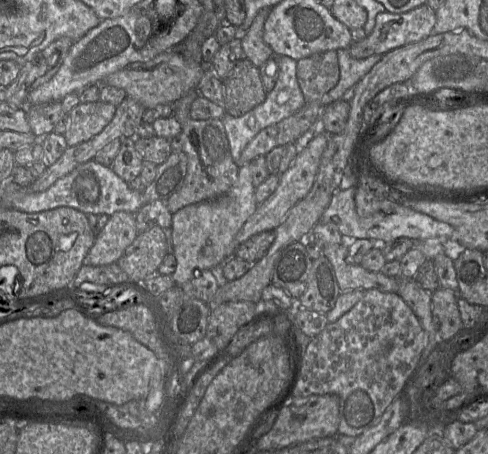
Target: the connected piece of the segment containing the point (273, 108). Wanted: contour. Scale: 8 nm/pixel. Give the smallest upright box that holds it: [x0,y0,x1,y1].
[221,56,305,162]

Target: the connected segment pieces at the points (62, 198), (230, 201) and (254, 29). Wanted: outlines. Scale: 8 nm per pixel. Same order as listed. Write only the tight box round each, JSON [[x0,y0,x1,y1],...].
[[12,159,144,214],[171,163,257,286],[240,7,274,68]]

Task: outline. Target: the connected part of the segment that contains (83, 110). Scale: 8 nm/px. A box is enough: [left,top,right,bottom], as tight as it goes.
[63,101,116,146]

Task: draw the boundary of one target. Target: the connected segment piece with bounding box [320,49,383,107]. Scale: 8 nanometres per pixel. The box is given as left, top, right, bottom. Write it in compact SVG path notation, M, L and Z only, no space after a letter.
M338 49L336 53L340 69L340 78L337 85L321 98L320 105L322 107L346 98L352 88L383 56L372 55L367 58L357 59L350 55L348 49Z

